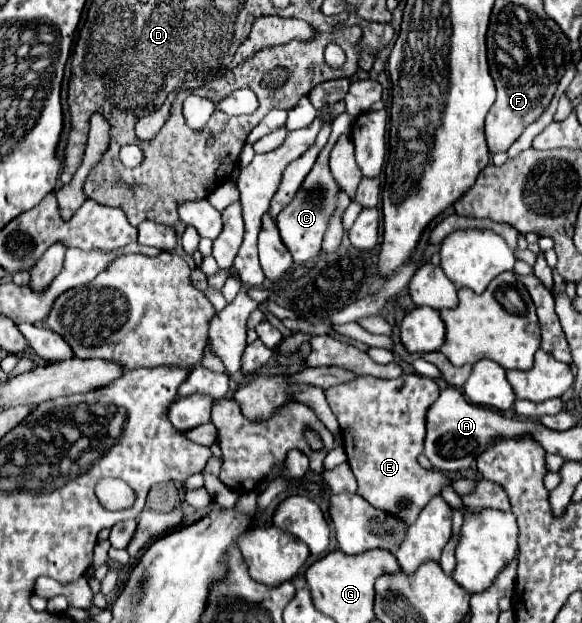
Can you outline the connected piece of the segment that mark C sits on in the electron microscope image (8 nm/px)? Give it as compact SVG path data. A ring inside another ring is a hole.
M347 112L339 115L333 122L333 132L331 138L327 142L327 146L323 148L323 152L319 154L313 170L307 174L307 178L303 180L303 188L299 188L299 192L295 194L295 198L291 200L291 204L287 204L287 208L283 208L277 216L277 228L281 232L281 240L287 246L287 250L293 256L293 264L301 266L311 262L315 256L319 256L321 252L321 242L323 242L323 234L329 226L329 218L333 216L335 208L337 208L337 194L341 192L339 184L335 184L335 178L331 176L329 170L329 152L335 144L335 140L352 129L355 118Z

